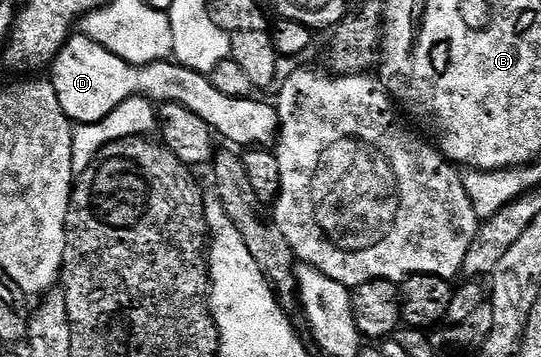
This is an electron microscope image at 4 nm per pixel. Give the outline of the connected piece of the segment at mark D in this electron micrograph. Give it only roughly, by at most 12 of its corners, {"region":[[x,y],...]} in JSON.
{"region":[[72,36],[50,67],[62,112],[100,122],[128,98],[177,102],[219,137],[264,148],[275,105],[222,96],[172,60],[137,69]]}

